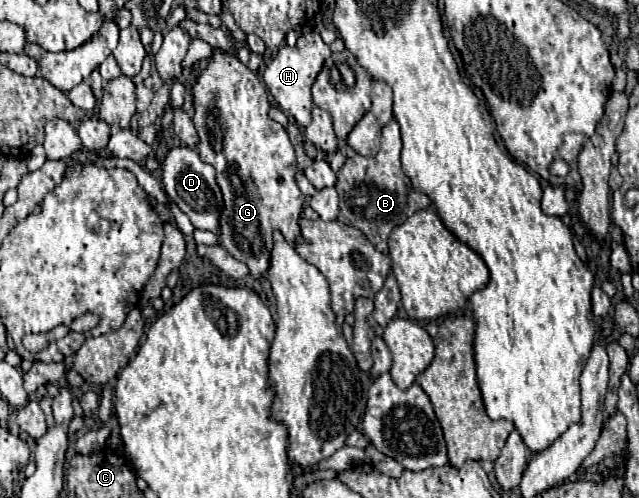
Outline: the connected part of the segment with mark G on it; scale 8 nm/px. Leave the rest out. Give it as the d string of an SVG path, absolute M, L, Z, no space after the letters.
M219 48L207 58L207 66L199 72L197 80L193 82L193 124L199 132L199 156L203 162L211 164L217 170L217 184L223 192L225 210L221 216L221 230L219 240L221 246L237 260L249 266L251 276L261 278L267 272L267 264L271 258L271 244L273 244L273 230L281 230L283 236L295 244L299 242L299 218L303 212L305 196L295 184L297 172L297 158L293 144L287 136L285 126L269 118L269 100L265 92L265 84L253 74L245 64L237 60L235 54L223 52Z

